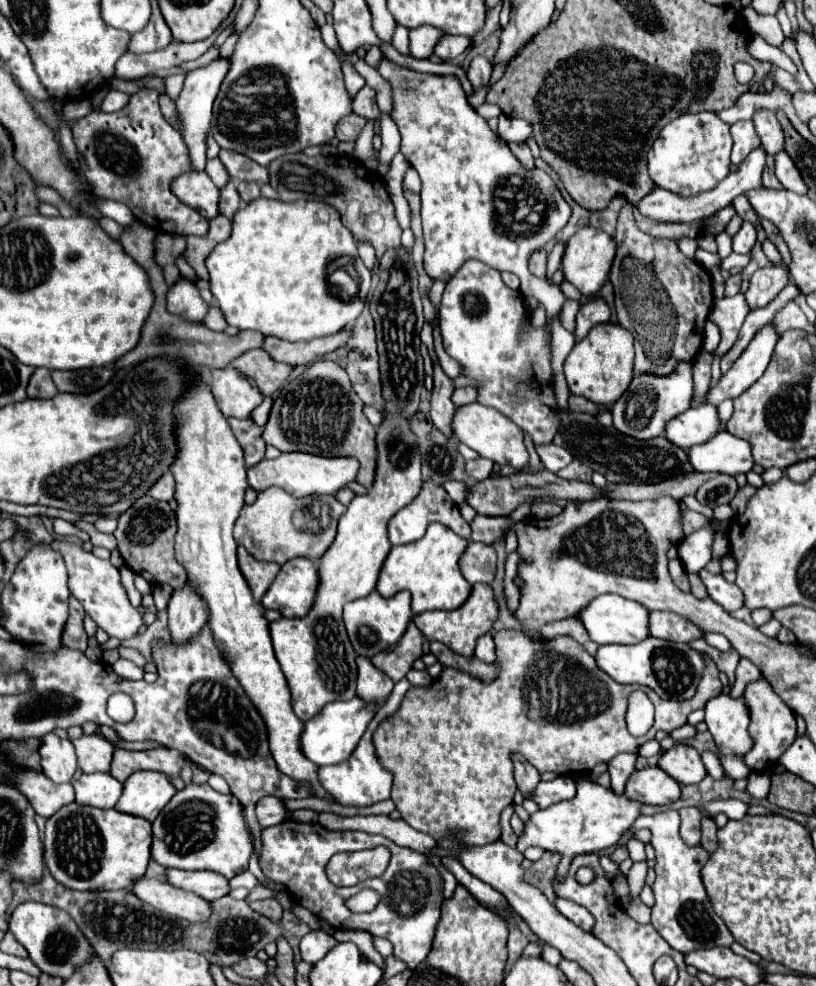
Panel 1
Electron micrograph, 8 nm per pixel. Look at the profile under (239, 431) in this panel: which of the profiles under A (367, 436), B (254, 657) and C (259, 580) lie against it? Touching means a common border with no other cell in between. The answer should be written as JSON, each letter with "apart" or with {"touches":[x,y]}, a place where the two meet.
{"A":{"touches":[262,437]},"B":{"touches":[238,442]},"C":"apart"}

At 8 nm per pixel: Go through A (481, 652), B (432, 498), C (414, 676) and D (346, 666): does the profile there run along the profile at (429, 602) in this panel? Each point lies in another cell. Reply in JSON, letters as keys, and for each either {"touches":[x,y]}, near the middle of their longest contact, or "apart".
{"A":"apart","B":{"touches":[426,529]},"C":"apart","D":{"touches":[381,567]}}

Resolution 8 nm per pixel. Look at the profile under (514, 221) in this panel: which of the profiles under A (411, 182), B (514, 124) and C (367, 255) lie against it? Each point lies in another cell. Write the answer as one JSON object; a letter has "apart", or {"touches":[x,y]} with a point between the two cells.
{"A":{"touches":[419,177]},"B":{"touches":[501,138]},"C":"apart"}

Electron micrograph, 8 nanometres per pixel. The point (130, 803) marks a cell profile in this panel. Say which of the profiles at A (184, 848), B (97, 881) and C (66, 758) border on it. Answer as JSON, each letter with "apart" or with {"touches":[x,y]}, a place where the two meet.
{"A":{"touches":[163,806]},"B":{"touches":[133,815]},"C":"apart"}

